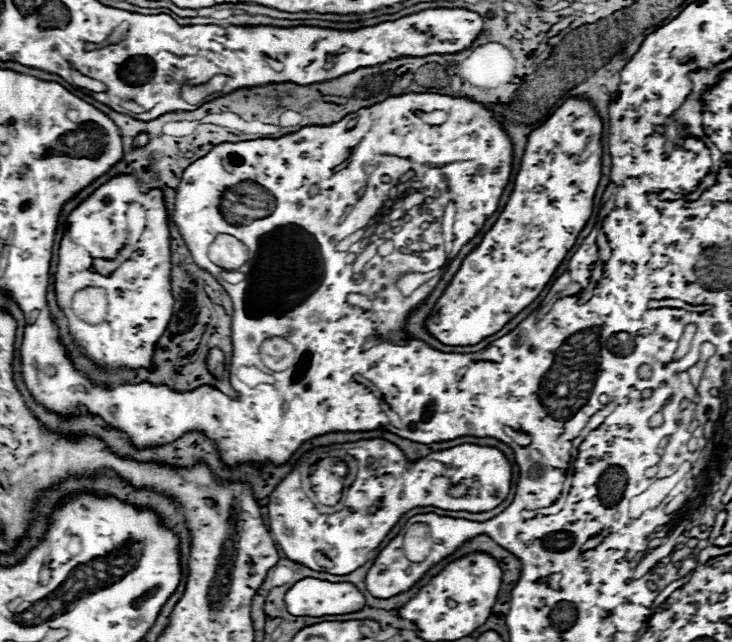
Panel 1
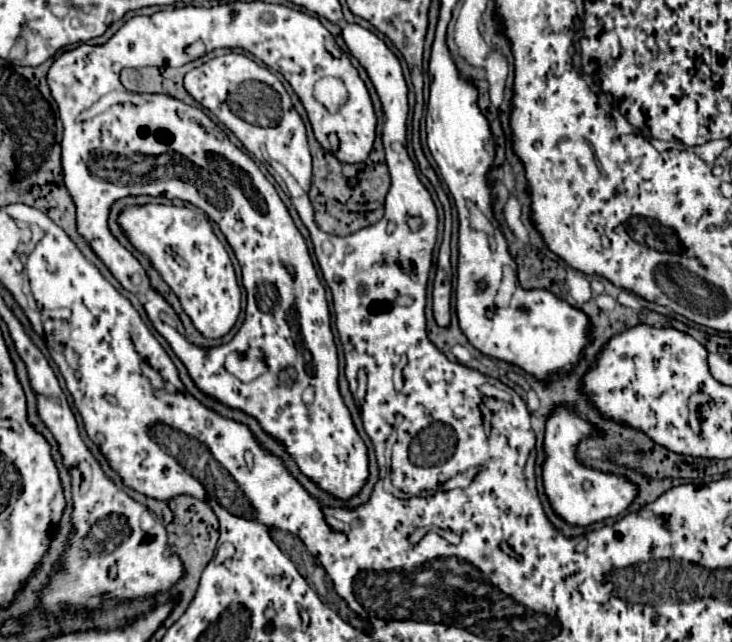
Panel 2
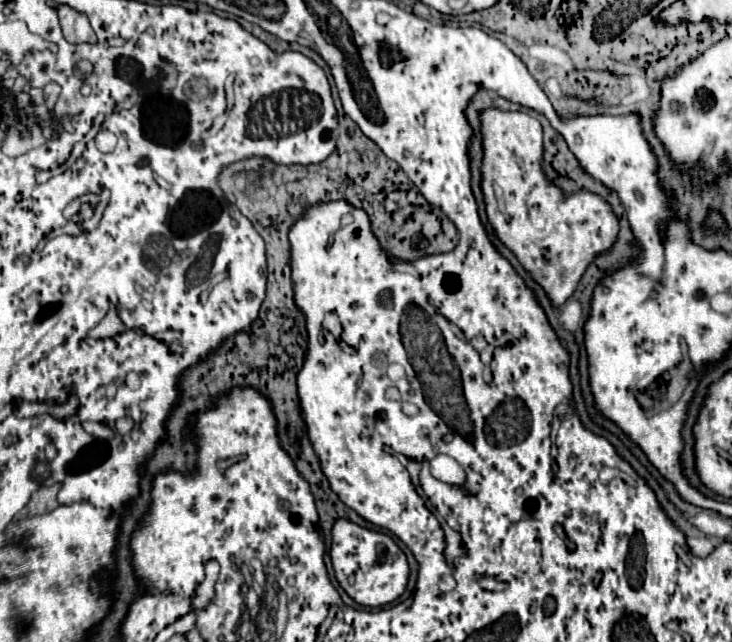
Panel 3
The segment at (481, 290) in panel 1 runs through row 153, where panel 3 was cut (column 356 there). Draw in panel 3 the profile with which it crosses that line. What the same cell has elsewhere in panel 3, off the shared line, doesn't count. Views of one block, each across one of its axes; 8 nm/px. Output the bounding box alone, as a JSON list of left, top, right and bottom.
[330,520,408,606]

